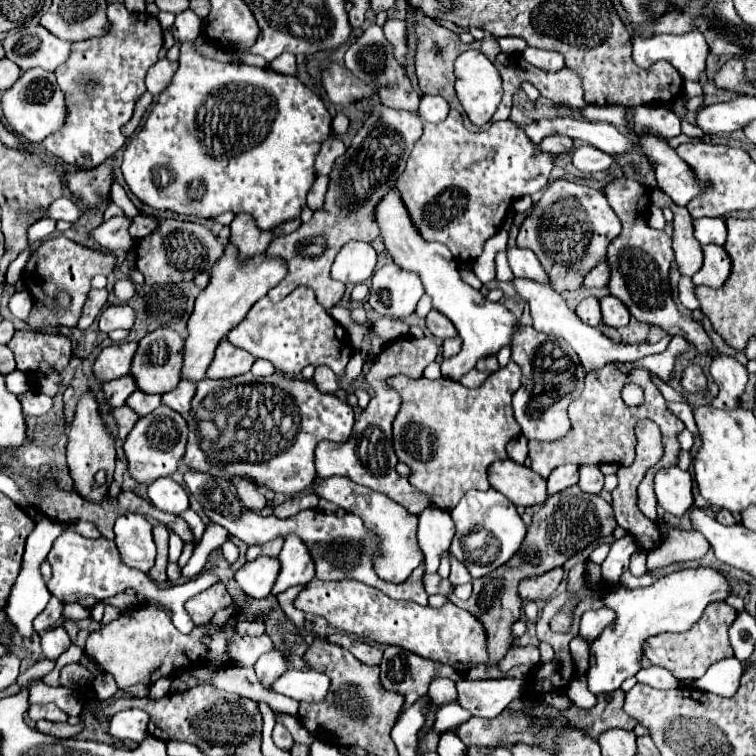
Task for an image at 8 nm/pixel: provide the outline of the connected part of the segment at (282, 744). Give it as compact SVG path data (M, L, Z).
M276 725L276 727L274 727L274 731L272 731L272 739L274 739L276 747L280 747L280 749L284 749L284 751L290 751L292 745L294 745L292 735L290 735L288 729L284 729L282 725Z

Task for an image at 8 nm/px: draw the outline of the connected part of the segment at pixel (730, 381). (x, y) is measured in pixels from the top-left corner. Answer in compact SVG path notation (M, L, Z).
M716 353L712 357L710 375L714 377L714 381L720 387L718 397L710 405L722 407L722 409L736 407L738 405L738 397L742 395L742 391L746 387L746 381L748 381L746 367L740 361L736 361L732 355Z

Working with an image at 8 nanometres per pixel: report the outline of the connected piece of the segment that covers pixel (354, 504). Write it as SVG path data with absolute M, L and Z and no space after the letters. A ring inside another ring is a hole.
M338 475L326 477L326 479L316 477L312 487L314 487L314 493L318 493L322 499L326 499L342 509L350 509L356 515L362 515L366 527L370 527L378 533L378 537L382 539L380 551L386 555L386 559L374 559L374 569L380 579L386 579L392 583L402 583L410 577L410 573L418 567L418 563L424 557L418 547L418 539L416 539L416 531L418 531L418 517L416 515L412 515L406 507L392 501L384 493L370 491L370 487L362 487L346 477L338 477Z

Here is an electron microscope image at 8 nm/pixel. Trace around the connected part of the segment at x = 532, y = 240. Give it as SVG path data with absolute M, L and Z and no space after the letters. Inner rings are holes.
M558 179L546 187L542 199L532 209L532 215L522 223L518 247L530 247L538 255L540 263L546 265L554 289L562 293L582 285L582 275L604 259L608 243L618 233L620 219L598 189Z

